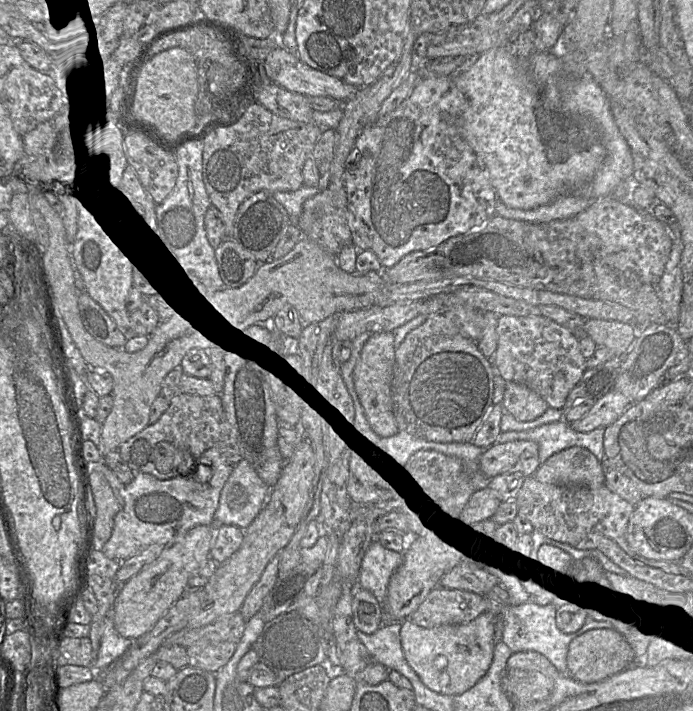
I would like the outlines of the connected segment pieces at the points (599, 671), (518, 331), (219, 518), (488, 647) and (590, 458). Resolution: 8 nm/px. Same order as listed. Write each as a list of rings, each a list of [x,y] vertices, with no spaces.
[[[595,627],[575,637],[567,652],[568,674],[582,683],[595,683],[632,665],[633,650],[626,638],[614,627]]]
[[[499,316],[495,358],[489,360],[506,381],[514,381],[540,394],[550,407],[564,409],[567,399],[587,369],[586,358],[580,351],[580,340],[563,325],[543,316]]]
[[[243,459],[226,481],[214,514],[216,525],[245,530],[258,516],[271,492],[251,464]]]
[[[485,612],[469,623],[433,628],[417,625],[411,618],[402,621],[401,642],[406,660],[431,690],[457,695],[471,689],[488,672],[494,656],[497,616]]]
[[[571,447],[548,458],[533,475],[543,483],[599,488],[605,484],[601,461],[583,447]]]

